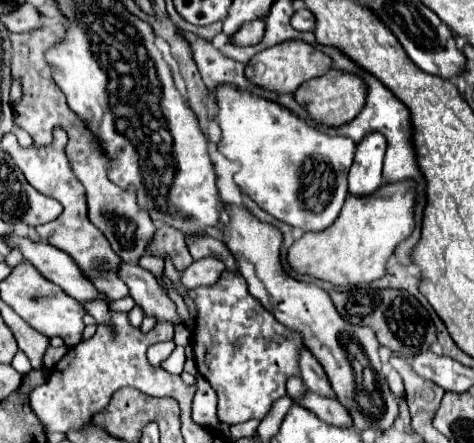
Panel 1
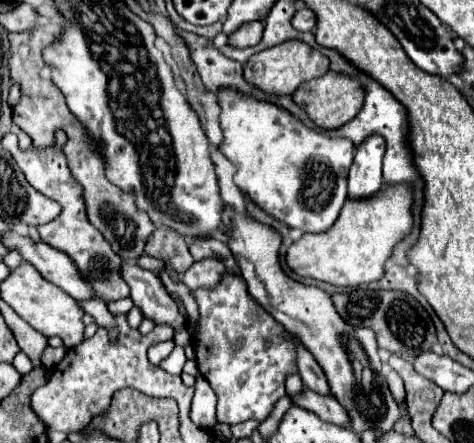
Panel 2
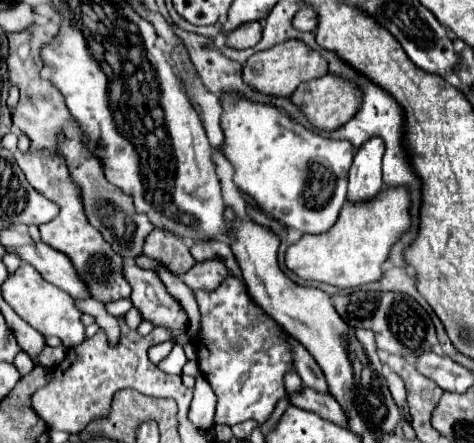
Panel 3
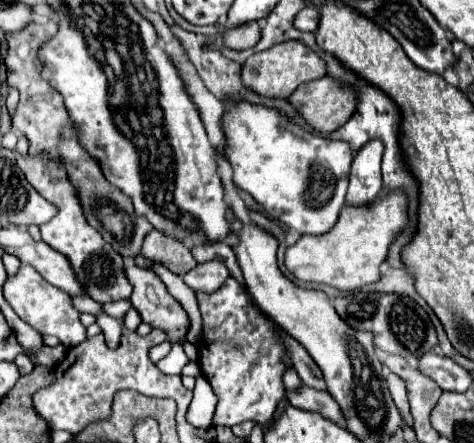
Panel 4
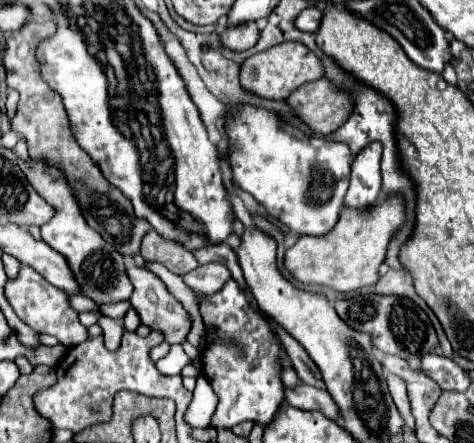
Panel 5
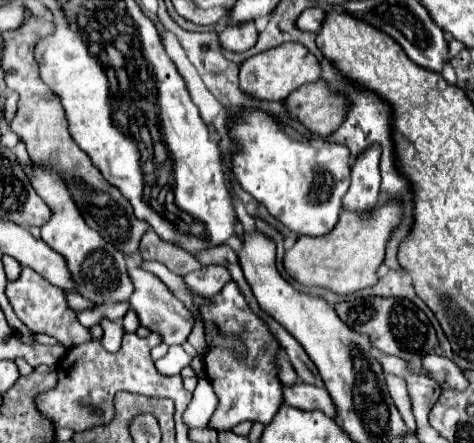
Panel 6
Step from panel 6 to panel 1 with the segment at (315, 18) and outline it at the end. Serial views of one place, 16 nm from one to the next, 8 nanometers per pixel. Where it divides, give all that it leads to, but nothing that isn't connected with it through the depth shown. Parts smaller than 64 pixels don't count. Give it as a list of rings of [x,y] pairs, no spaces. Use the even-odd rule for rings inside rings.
[[[300,6],[300,8],[294,12],[294,16],[292,16],[292,26],[294,26],[296,30],[300,30],[300,32],[314,30],[314,14],[312,14],[308,8]]]

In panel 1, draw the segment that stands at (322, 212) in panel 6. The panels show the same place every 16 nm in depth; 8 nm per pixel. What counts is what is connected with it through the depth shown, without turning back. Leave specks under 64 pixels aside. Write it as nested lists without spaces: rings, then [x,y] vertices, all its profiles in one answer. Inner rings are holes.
[[[230,84],[216,88],[218,102],[218,126],[222,130],[222,140],[218,150],[238,166],[234,174],[236,186],[248,194],[264,212],[290,224],[292,228],[302,228],[304,232],[322,232],[336,218],[348,196],[348,170],[354,160],[356,144],[344,136],[328,136],[304,120],[294,116],[284,106],[258,98],[250,92],[242,92]]]

